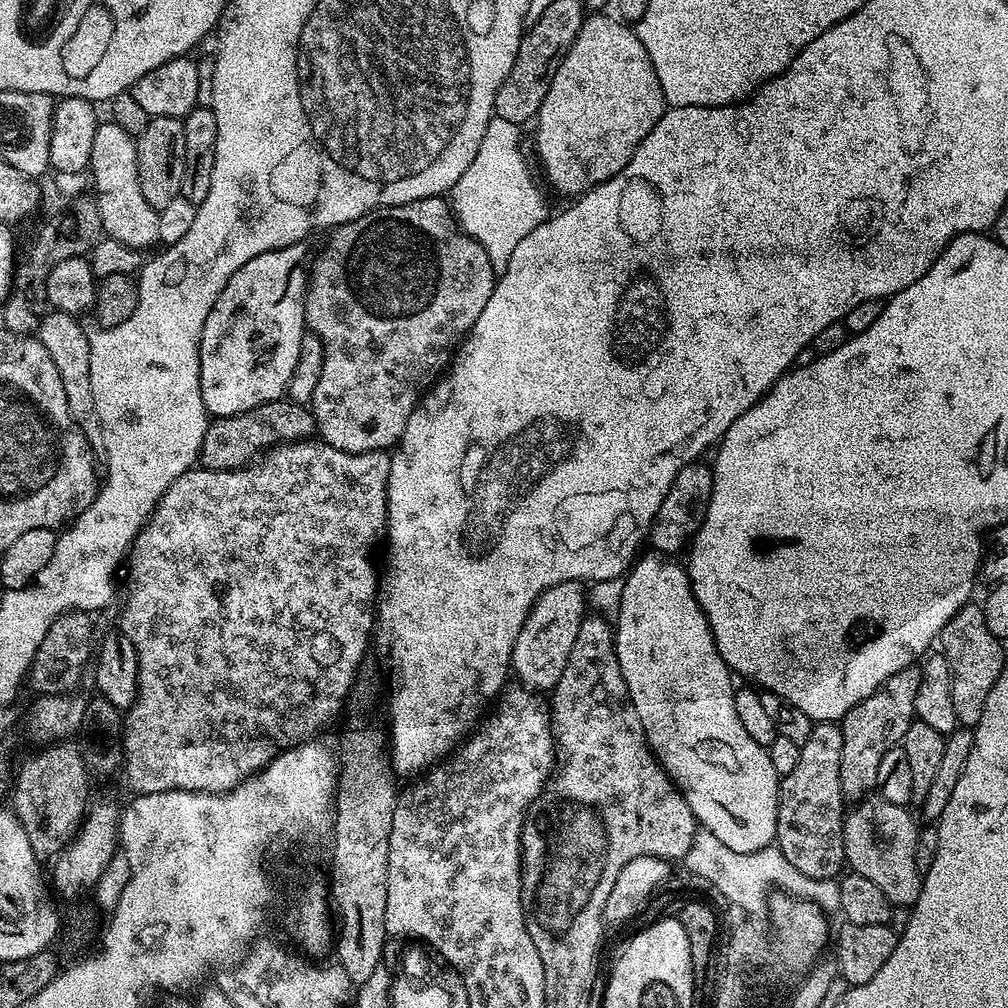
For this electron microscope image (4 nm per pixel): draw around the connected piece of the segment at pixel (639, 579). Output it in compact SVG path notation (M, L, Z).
M651 554L652 556L644 556L641 555L639 559L635 561L629 567L626 575L623 577L624 585L622 586L622 598L620 599L620 608L616 612L614 617L614 643L616 645L616 657L618 658L618 666L622 670L622 678L626 682L626 690L630 694L630 698L632 699L632 705L634 706L634 710L638 714L638 722L642 722L642 730L646 734L646 738L648 739L648 746L652 749L652 752L656 756L656 761L660 763L660 767L667 772L668 776L672 780L673 784L675 784L676 788L684 795L686 798L686 802L690 806L690 810L696 816L696 823L699 827L705 828L706 830L710 830L710 834L714 834L714 838L719 838L719 840L726 846L730 846L730 850L738 850L742 854L750 854L754 850L762 850L766 847L766 845L773 843L776 838L776 815L778 814L778 794L780 793L780 781L781 777L774 770L774 762L770 762L770 754L768 753L767 748L763 748L758 742L754 742L754 738L750 738L750 734L746 734L745 728L742 726L742 722L738 722L738 710L734 710L734 698L736 697L736 688L734 687L734 683L732 684L732 680L734 681L733 673L729 672L728 667L726 666L726 662L721 656L718 654L718 646L714 642L714 638L712 637L712 627L708 625L708 619L706 618L706 614L701 608L698 606L698 602L694 598L694 594L692 593L692 584L688 580L688 574L683 563L680 564L679 559L673 558L668 554Z

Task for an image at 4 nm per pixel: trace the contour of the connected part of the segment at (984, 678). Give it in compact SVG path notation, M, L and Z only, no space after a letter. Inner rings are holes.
M976 602L963 604L954 614L954 618L950 618L950 622L946 622L946 626L940 631L938 648L946 658L952 675L950 698L954 698L957 725L974 726L982 718L986 698L994 682L998 682L998 674L1006 663L1004 647L994 634L990 634L984 609Z

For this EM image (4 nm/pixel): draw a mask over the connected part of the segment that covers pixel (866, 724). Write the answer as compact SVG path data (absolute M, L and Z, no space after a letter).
M919 667L898 670L898 674L886 678L870 698L858 702L839 721L842 730L840 785L845 801L859 802L875 789L882 758L903 741L906 730L914 722L914 698L918 698L919 681Z

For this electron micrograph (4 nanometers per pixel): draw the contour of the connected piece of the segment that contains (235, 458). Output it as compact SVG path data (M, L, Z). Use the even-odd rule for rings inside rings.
M287 398L271 400L249 412L213 419L202 438L200 456L206 458L220 452L221 469L243 468L244 465L253 463L265 450L294 440L307 440L315 432L316 419L312 416L311 407L295 404Z

